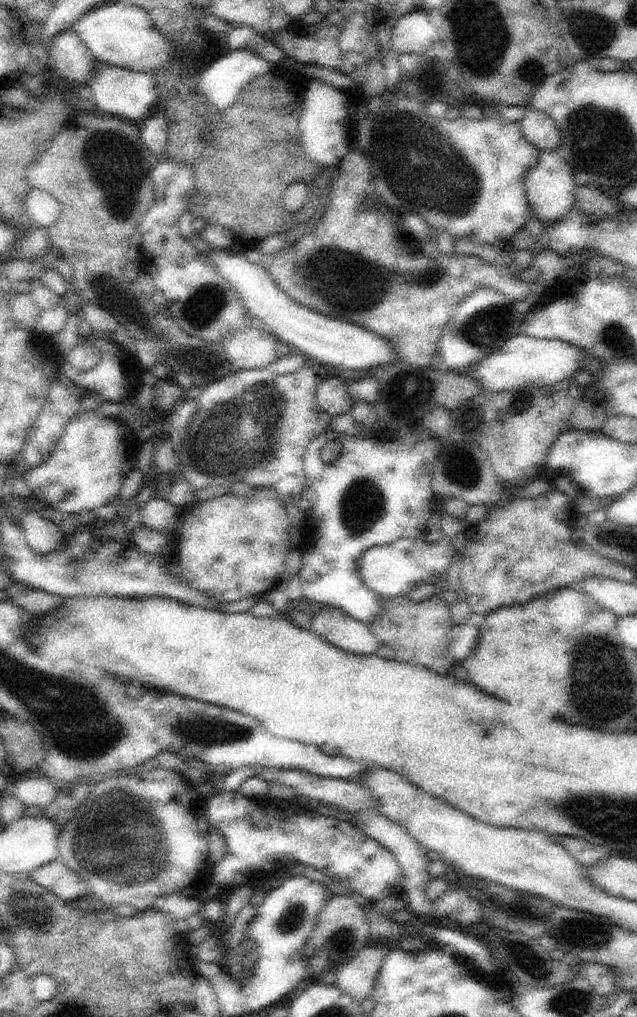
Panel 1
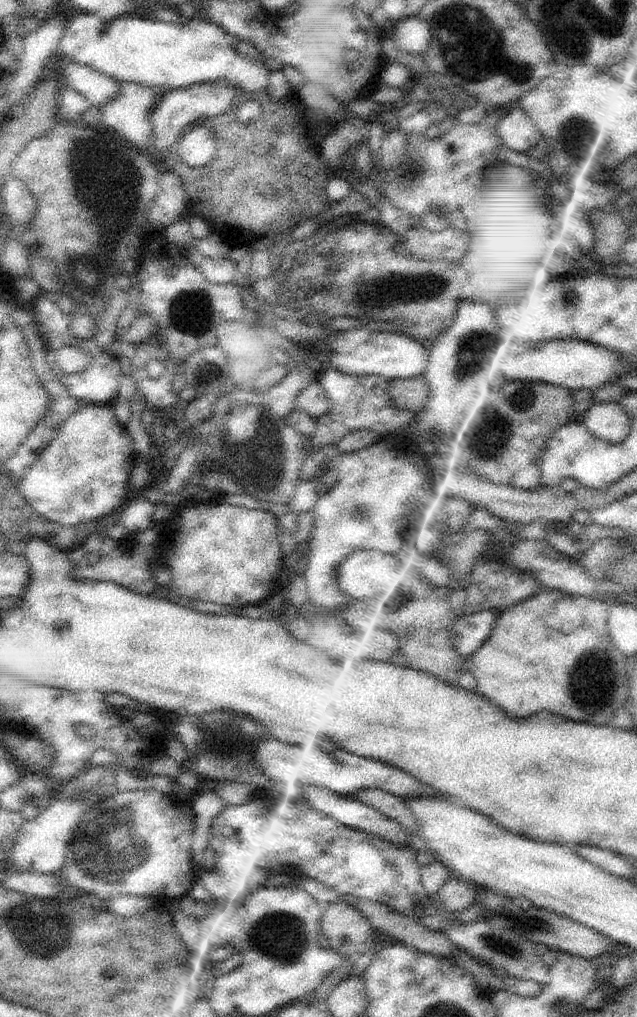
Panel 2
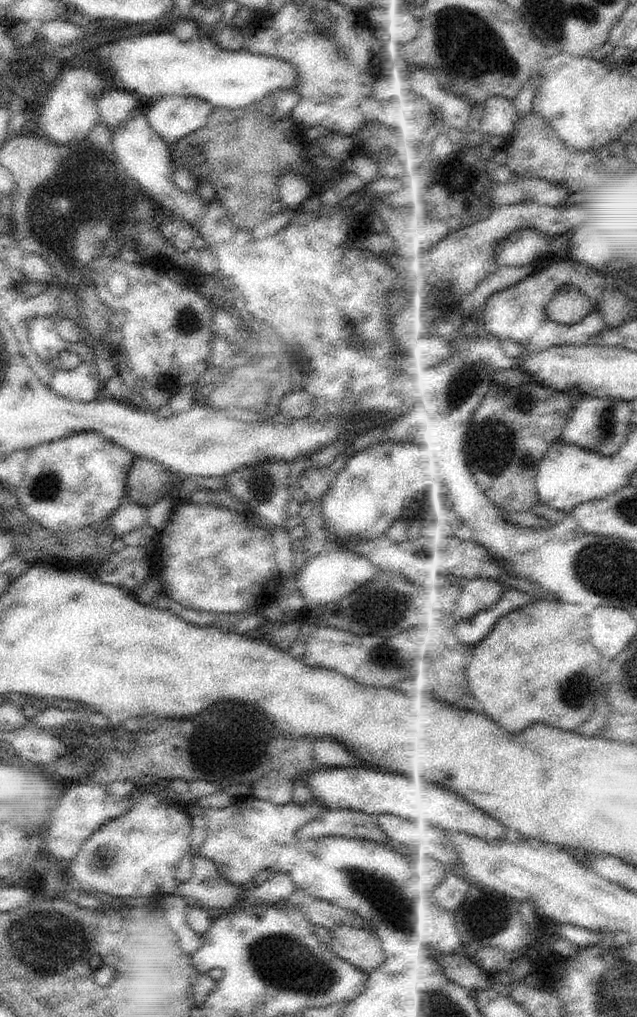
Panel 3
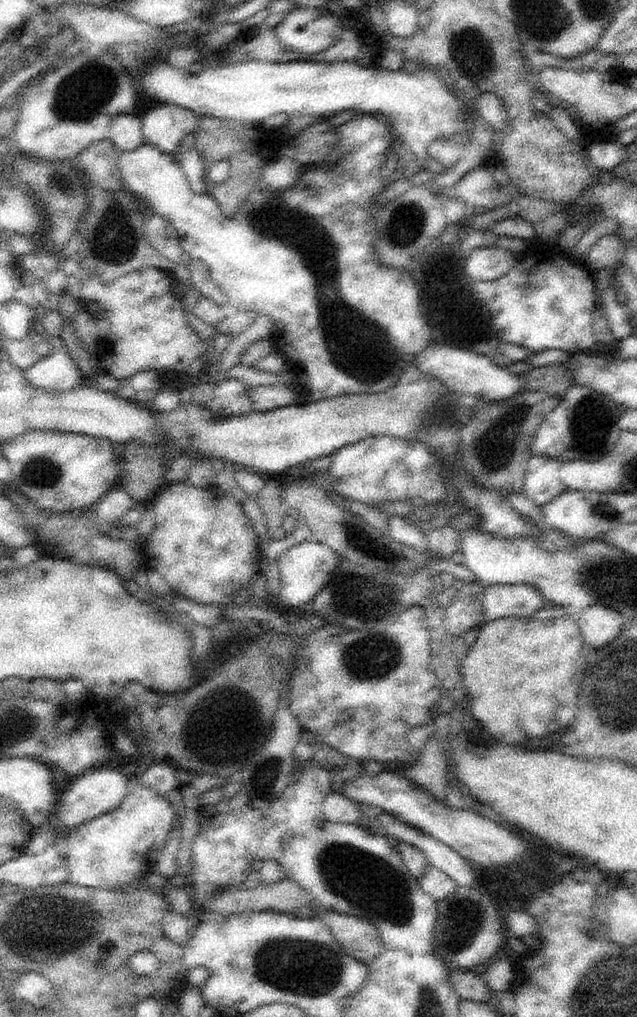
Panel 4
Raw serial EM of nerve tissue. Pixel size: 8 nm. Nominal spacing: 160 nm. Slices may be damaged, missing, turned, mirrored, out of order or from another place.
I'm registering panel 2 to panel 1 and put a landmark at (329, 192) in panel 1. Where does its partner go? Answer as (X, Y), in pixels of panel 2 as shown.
(327, 196)

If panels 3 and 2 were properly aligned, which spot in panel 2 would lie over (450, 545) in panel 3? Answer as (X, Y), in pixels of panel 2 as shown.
(454, 544)

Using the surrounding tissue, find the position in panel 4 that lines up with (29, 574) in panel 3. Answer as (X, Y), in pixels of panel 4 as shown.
(33, 560)

